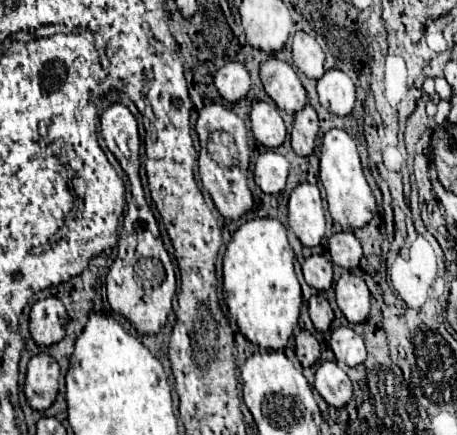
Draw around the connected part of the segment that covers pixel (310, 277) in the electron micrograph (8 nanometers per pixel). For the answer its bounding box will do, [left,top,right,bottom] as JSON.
[302,253,332,291]

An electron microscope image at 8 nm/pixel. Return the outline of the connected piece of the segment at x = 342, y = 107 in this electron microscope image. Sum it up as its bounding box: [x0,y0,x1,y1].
[318,69,356,117]

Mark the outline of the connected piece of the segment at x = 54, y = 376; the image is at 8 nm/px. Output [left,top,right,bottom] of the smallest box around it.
[24,353,60,411]

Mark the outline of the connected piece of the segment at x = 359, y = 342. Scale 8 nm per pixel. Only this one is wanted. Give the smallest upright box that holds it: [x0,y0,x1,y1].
[330,327,366,367]

